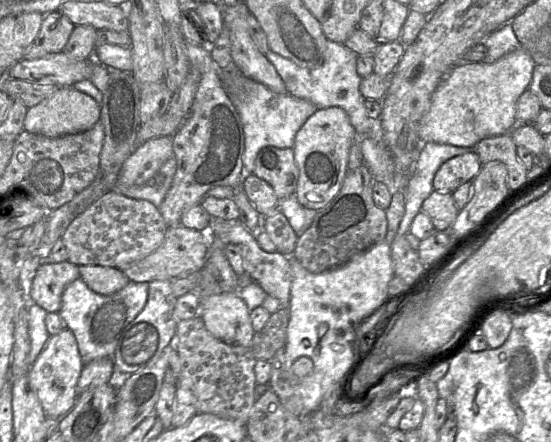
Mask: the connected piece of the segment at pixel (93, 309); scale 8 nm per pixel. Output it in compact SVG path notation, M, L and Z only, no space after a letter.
M80 277L65 288L58 314L77 340L83 365L98 358L113 358L122 331L144 308L148 288L146 282L130 281L118 292L101 295L92 291Z

